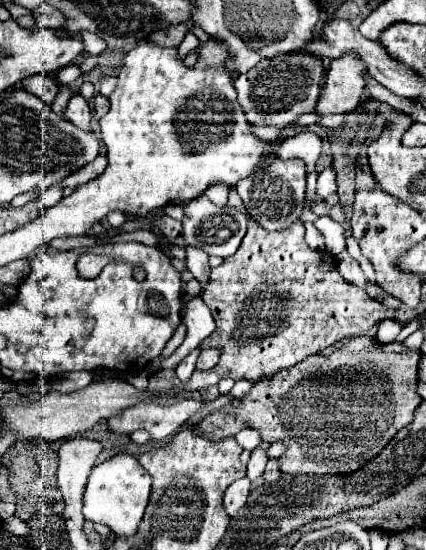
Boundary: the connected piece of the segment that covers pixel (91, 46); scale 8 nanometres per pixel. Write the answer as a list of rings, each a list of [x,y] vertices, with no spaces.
[[[83,30],[83,32],[79,32],[77,34],[79,36],[79,40],[83,42],[83,46],[85,46],[85,50],[89,52],[89,54],[101,54],[105,48],[107,48],[107,44],[103,42],[103,38],[99,38],[97,34],[87,34],[87,30]]]

